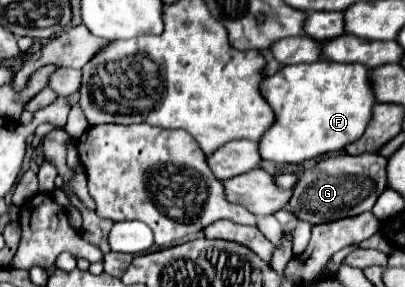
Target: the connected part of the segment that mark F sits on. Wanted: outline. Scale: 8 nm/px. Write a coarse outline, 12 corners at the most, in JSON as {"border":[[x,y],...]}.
{"border":[[283,66],[261,94],[259,152],[299,164],[361,138],[367,66]]}

